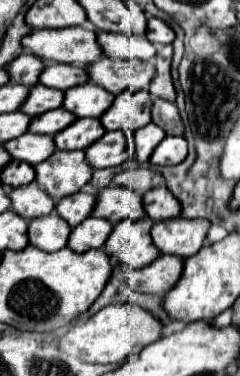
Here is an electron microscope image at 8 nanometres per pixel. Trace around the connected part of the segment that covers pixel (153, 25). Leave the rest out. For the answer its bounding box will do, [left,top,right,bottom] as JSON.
[145,18,175,46]

